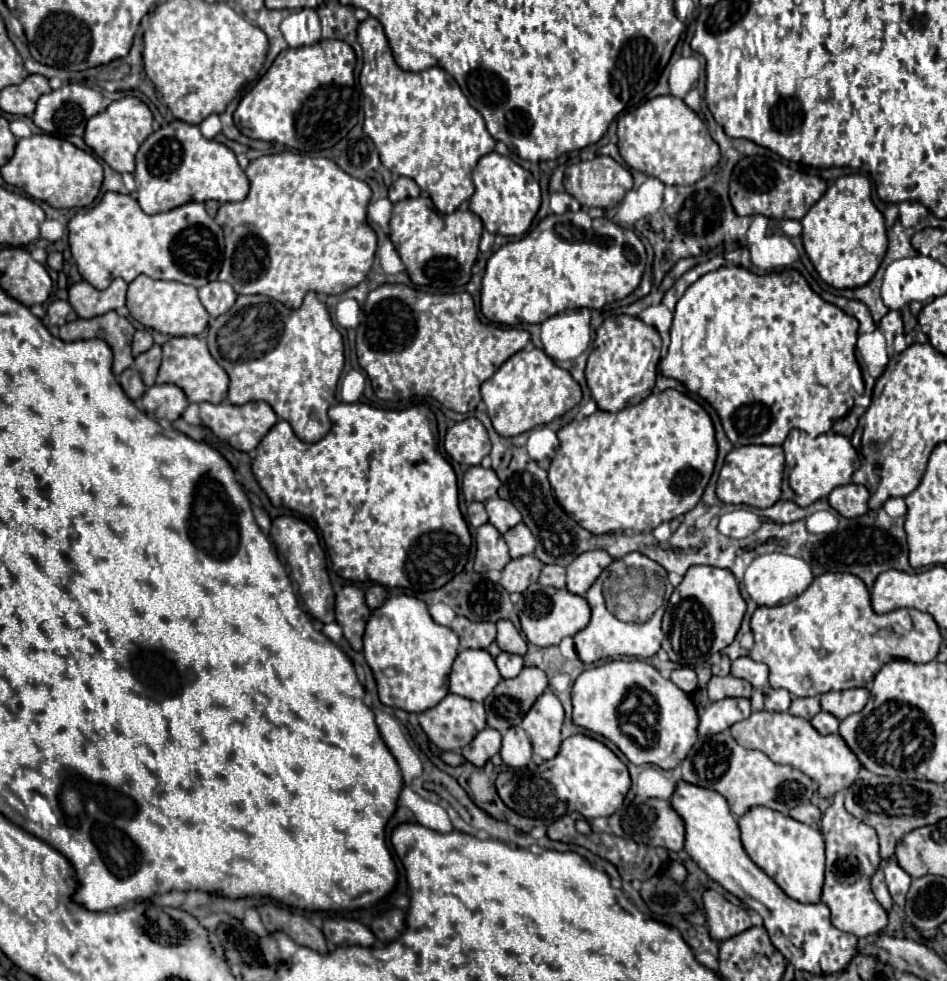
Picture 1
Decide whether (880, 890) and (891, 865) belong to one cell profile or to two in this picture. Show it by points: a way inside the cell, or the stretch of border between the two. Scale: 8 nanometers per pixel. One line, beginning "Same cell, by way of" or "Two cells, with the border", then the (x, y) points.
Two cells, with the border (881, 866), (884, 872), (884, 879), (887, 888), (889, 889), (894, 904)

